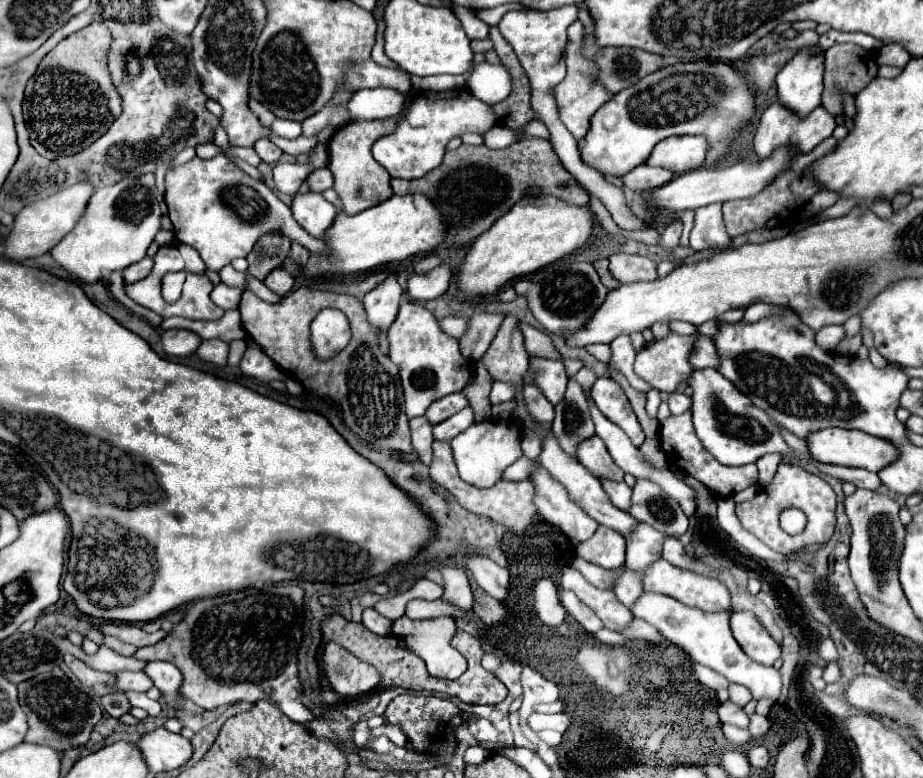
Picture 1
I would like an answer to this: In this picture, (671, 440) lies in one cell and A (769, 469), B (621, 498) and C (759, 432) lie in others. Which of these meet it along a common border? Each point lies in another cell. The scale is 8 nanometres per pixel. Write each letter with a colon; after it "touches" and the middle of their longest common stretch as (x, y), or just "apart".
A: touches (757, 472)
B: apart
C: touches (709, 451)

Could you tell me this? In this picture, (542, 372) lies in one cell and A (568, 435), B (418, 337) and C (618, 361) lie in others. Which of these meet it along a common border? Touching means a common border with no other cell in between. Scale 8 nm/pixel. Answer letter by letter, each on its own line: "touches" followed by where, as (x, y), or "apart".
A: touches (563, 393)
B: apart
C: apart

